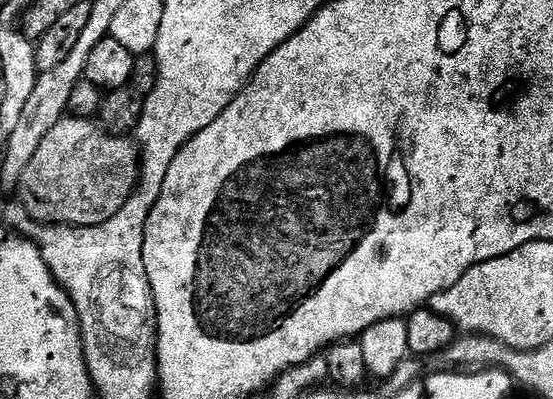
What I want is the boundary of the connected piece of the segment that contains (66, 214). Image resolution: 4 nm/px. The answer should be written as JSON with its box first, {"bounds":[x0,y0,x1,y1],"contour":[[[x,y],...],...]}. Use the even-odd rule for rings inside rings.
{"bounds":[17,114,141,228],"contour":[[[68,114],[49,130],[49,134],[45,134],[37,154],[29,158],[29,166],[25,166],[25,174],[21,174],[17,196],[27,214],[41,224],[92,228],[109,222],[109,218],[129,202],[132,192],[139,186],[140,171],[141,153],[127,136],[113,136],[94,119],[79,119]]]}

